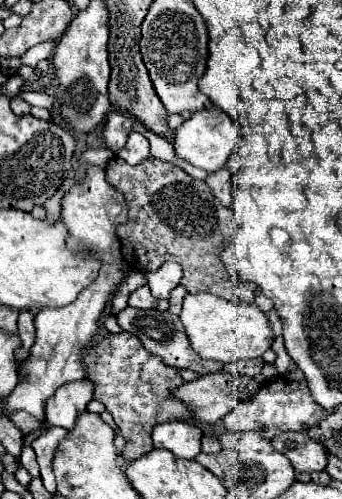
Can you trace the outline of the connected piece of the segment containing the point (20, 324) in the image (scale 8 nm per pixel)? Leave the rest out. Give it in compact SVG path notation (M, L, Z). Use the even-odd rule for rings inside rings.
M21 311L19 321L17 321L17 333L21 337L21 349L17 349L17 361L27 359L29 349L35 341L35 325L33 325L35 315L31 311Z

